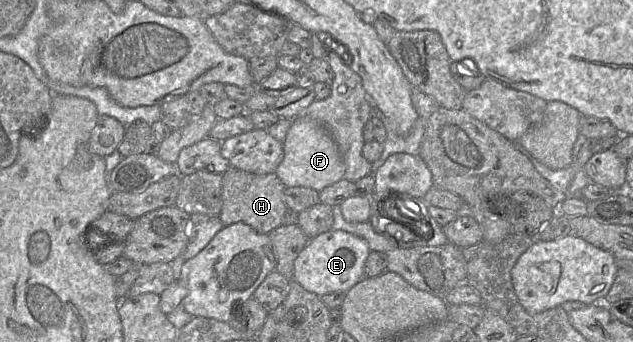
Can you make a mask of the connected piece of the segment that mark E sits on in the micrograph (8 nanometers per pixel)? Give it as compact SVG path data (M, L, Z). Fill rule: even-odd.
M332 229L309 240L294 261L292 280L319 297L335 291L346 293L363 278L369 278L364 277L364 268L370 252L364 239Z

